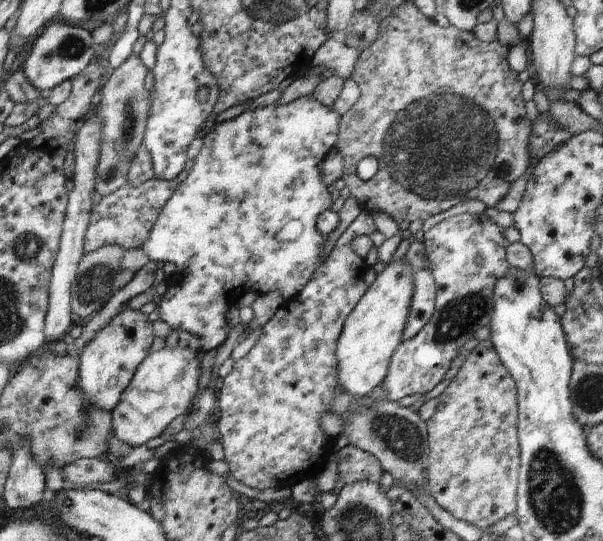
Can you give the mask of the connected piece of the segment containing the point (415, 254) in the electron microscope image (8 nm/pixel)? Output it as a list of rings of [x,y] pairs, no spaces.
[[[411,240],[409,248],[403,256],[405,262],[413,268],[413,296],[411,296],[411,310],[407,314],[405,330],[403,330],[403,342],[415,338],[423,326],[427,326],[429,318],[435,312],[435,280],[429,270],[423,270],[421,266],[421,256],[425,256],[425,248],[421,242]]]

